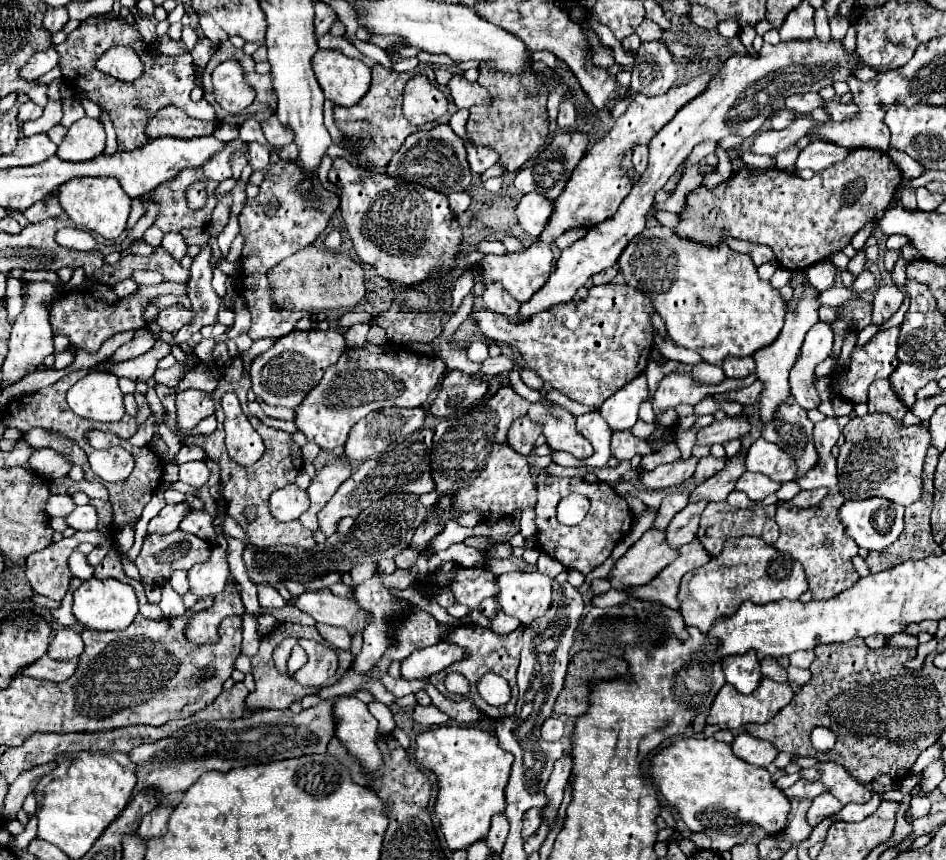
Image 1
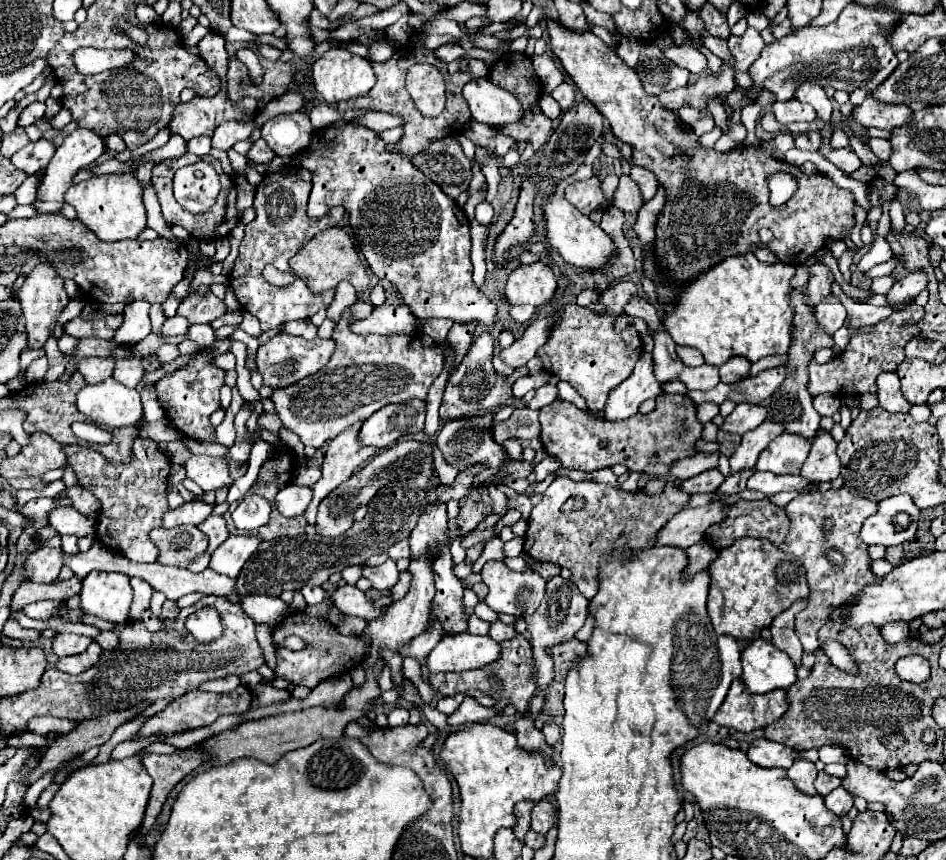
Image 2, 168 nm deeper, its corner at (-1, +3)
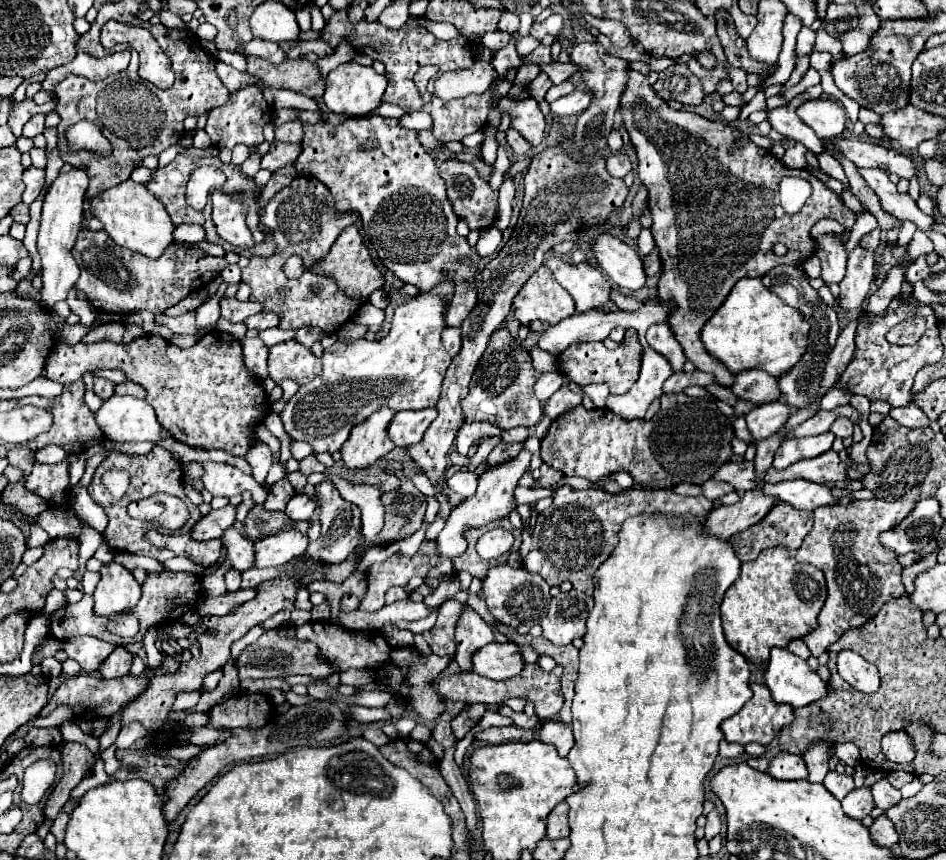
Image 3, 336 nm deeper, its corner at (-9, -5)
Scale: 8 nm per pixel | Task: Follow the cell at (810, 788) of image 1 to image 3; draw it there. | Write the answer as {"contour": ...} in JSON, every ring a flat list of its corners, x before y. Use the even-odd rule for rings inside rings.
{"contour":[[830,770,824,778,824,786,838,798,842,800,848,792,854,790,854,780,848,774,838,774,836,770]]}

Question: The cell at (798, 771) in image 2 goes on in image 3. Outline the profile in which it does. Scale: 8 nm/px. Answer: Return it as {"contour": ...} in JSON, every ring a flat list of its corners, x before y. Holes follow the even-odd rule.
{"contour":[[820,742,820,744,812,744,812,748,808,748,802,758,808,766,808,780,810,782,822,782,824,776,828,774,828,760,832,756,832,748,834,744,828,744,828,742]]}

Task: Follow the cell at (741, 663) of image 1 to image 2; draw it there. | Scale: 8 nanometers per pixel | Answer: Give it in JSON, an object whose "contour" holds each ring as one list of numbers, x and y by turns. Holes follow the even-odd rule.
{"contour":[[762,638,752,640,742,650,740,662,740,680,752,694,764,694,776,688,788,690,796,682,796,666,792,660]]}

